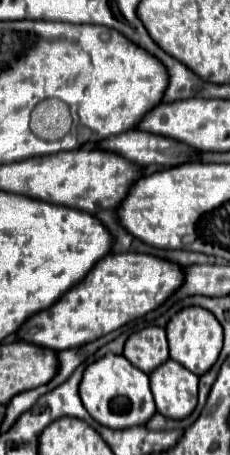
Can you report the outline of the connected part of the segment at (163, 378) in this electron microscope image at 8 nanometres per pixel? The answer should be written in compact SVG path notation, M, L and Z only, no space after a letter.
M174 360L164 362L150 374L150 388L158 412L172 420L190 416L198 404L198 376Z

